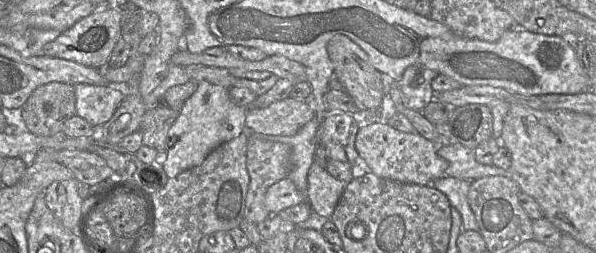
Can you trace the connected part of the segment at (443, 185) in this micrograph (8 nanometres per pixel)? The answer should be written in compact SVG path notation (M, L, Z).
M444 176L436 179L432 184L434 188L444 193L452 207L455 207L462 216L463 231L479 231L479 225L468 202L468 192L472 181Z

